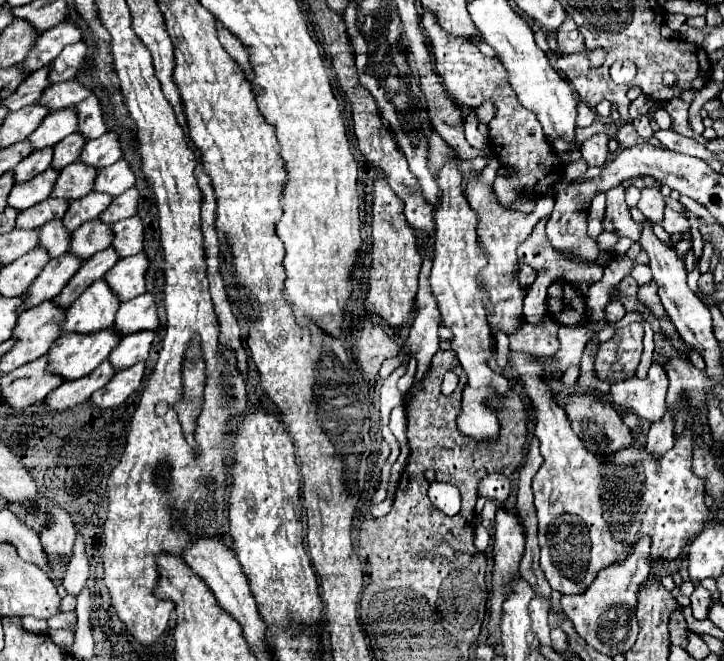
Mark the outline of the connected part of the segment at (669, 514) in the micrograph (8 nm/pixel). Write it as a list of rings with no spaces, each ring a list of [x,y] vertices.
[[[510,351],[508,361],[514,365],[518,379],[530,399],[532,409],[536,411],[536,427],[534,435],[540,441],[540,453],[544,457],[542,467],[534,475],[534,505],[538,513],[538,539],[542,549],[540,565],[546,573],[550,587],[562,595],[580,595],[596,579],[598,571],[624,561],[632,551],[632,545],[640,541],[640,537],[650,537],[650,561],[658,559],[676,561],[682,557],[690,541],[704,529],[704,521],[708,517],[708,507],[704,505],[704,483],[692,471],[692,451],[694,451],[694,431],[686,427],[674,441],[674,447],[666,451],[662,457],[654,457],[642,445],[630,445],[620,453],[610,453],[606,457],[590,453],[582,439],[572,431],[570,421],[564,409],[554,401],[552,391],[544,383],[544,367],[538,357],[530,353]]]

